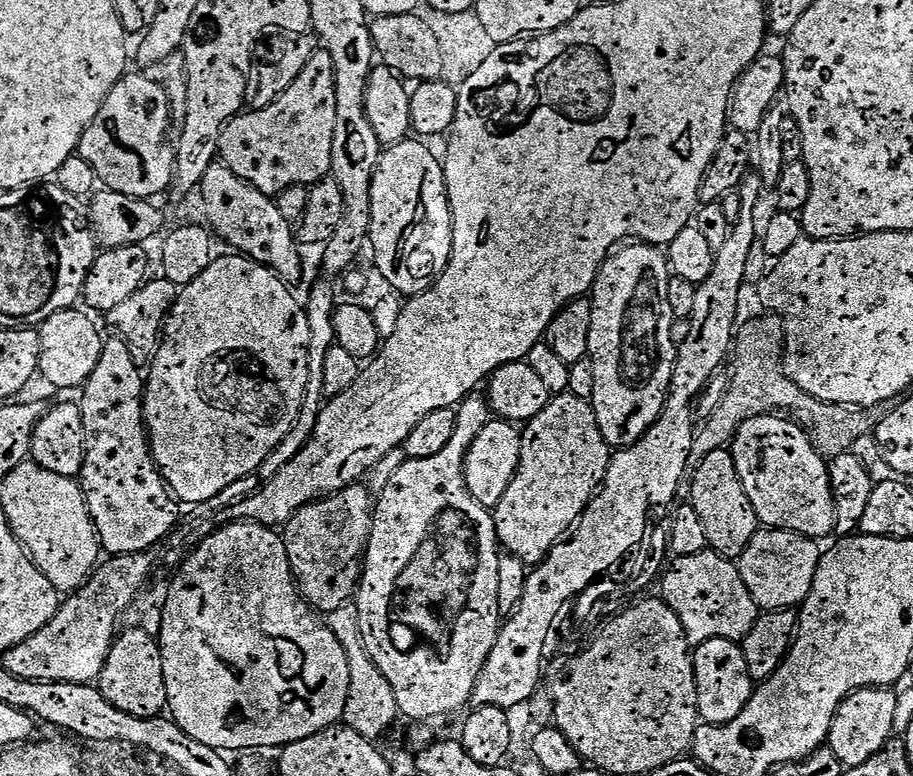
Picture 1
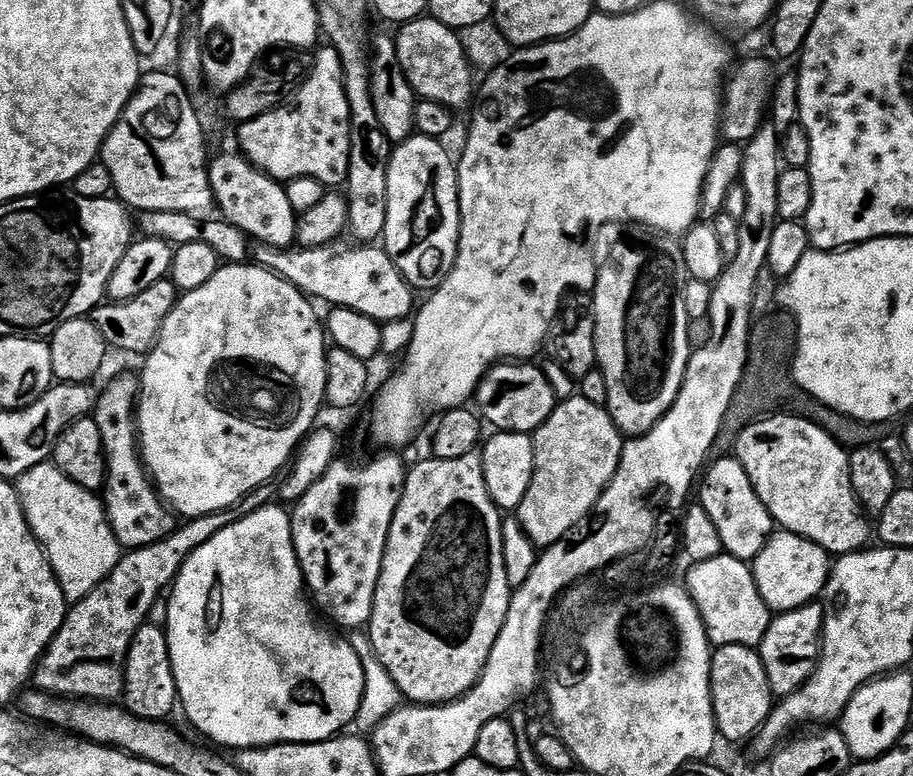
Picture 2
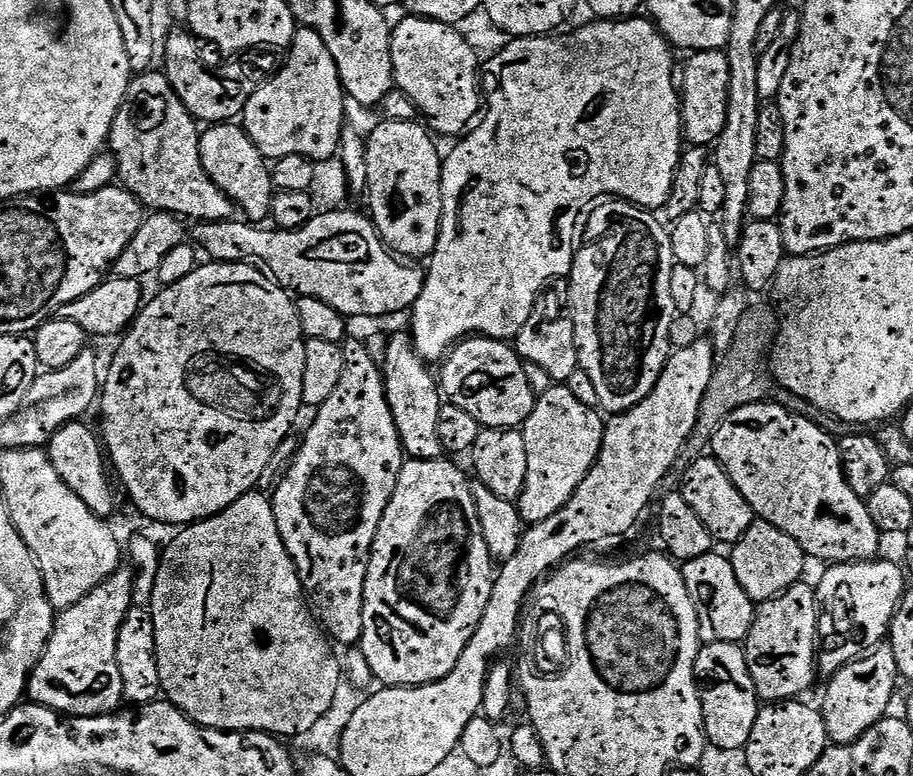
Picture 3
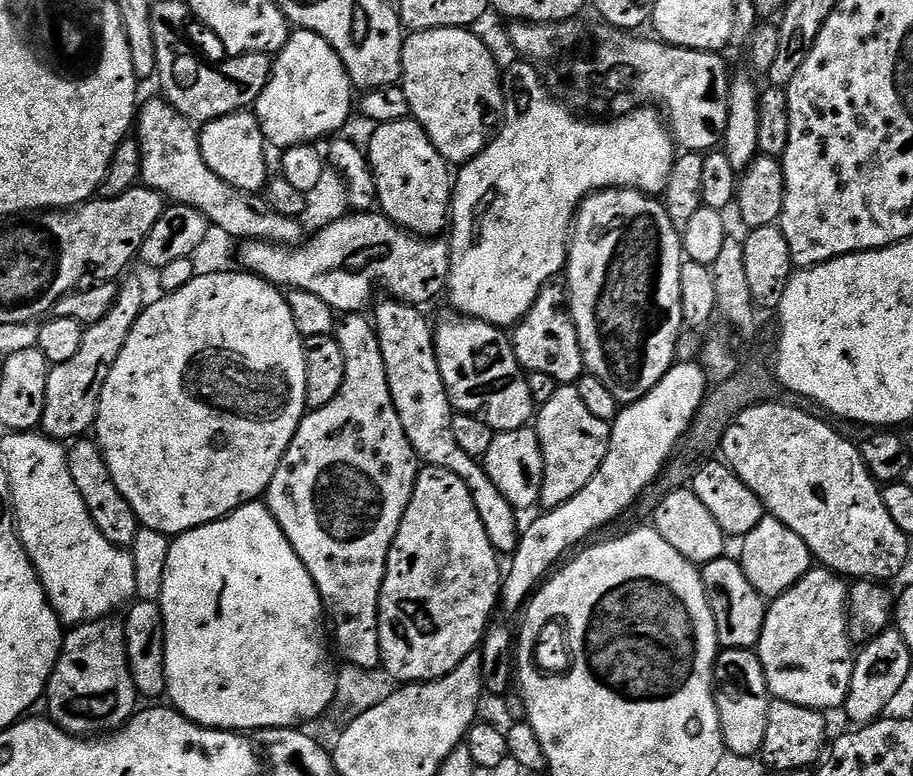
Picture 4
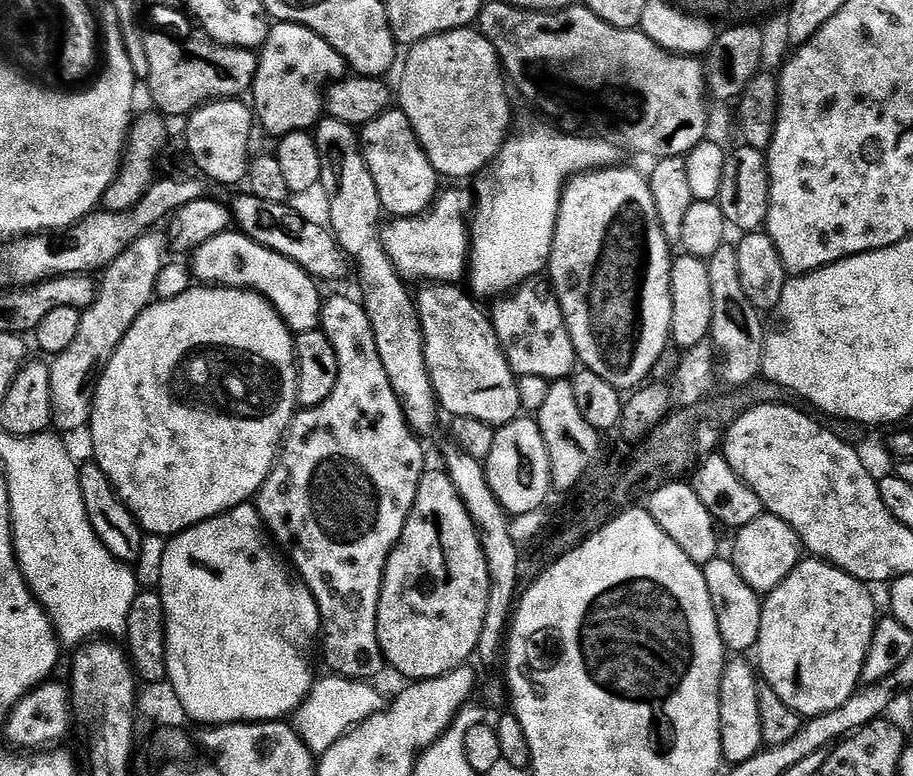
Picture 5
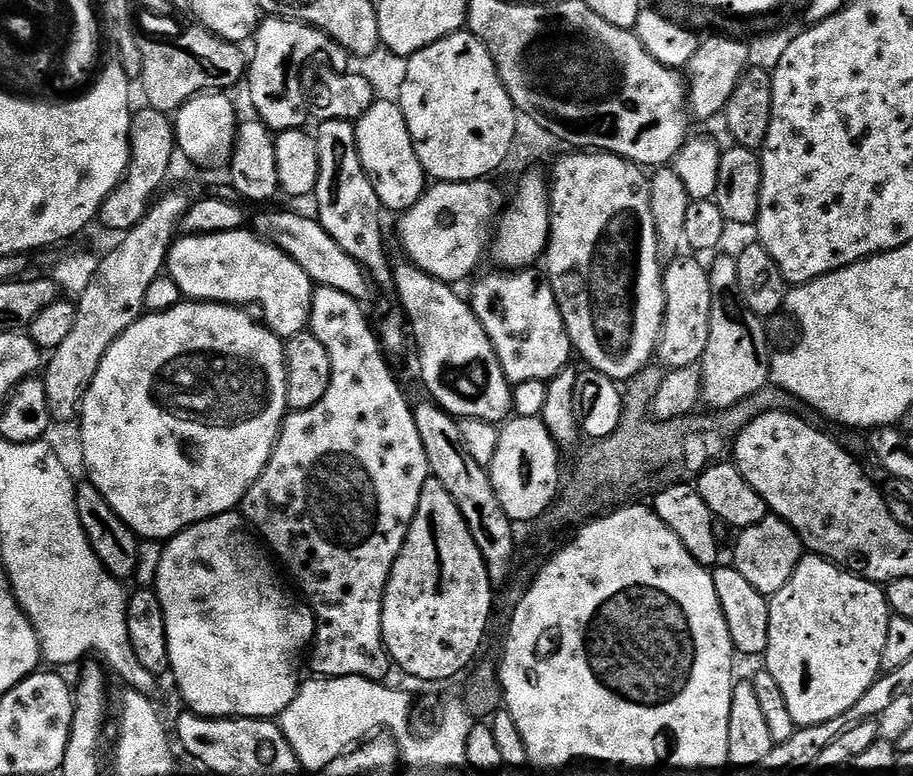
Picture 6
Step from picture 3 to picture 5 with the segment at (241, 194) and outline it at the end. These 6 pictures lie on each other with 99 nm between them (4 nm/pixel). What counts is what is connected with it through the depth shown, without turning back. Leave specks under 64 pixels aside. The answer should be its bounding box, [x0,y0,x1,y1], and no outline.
[187,99,254,184]

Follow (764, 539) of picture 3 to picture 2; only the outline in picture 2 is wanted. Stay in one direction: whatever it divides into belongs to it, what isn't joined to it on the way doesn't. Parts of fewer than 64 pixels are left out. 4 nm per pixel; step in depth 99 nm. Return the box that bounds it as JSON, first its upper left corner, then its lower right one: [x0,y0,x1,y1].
[750,530,830,614]

